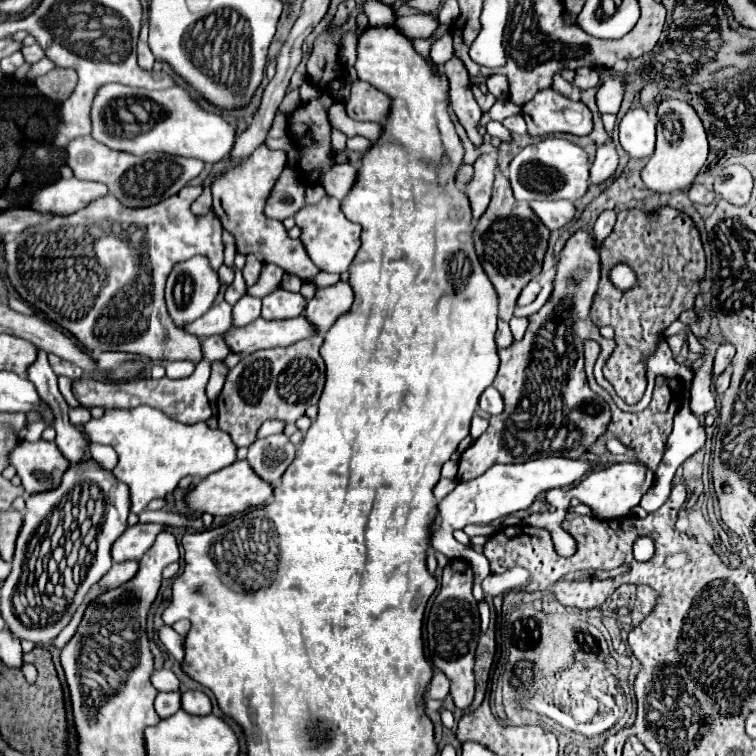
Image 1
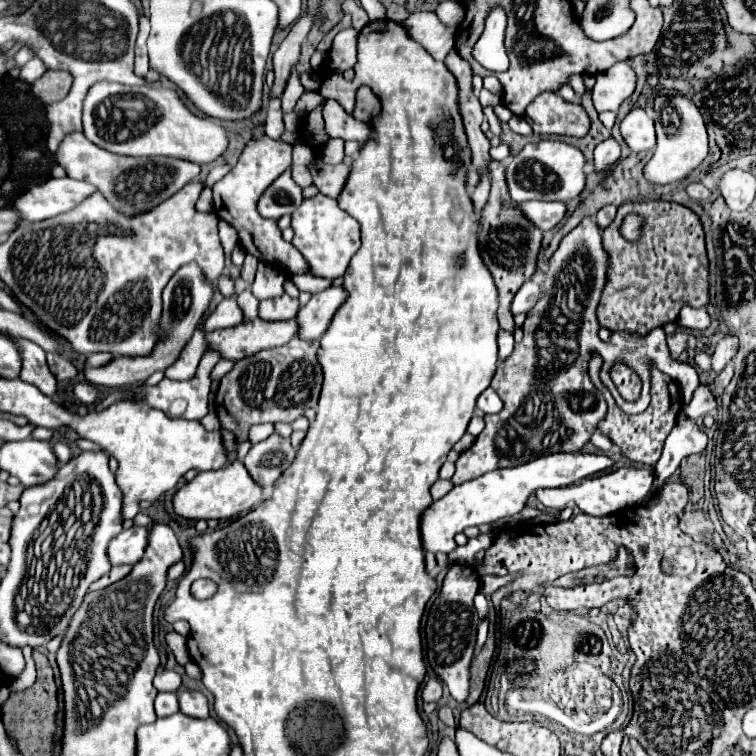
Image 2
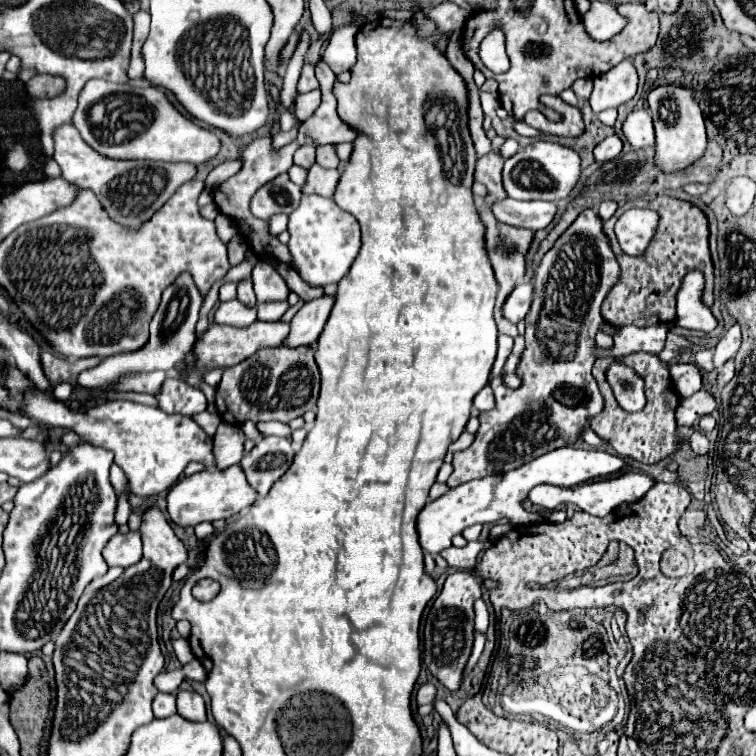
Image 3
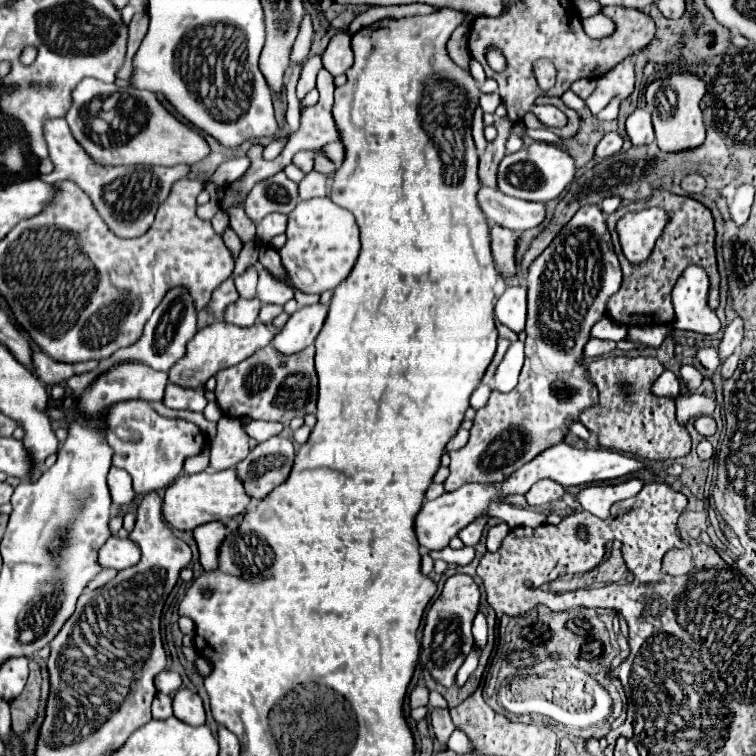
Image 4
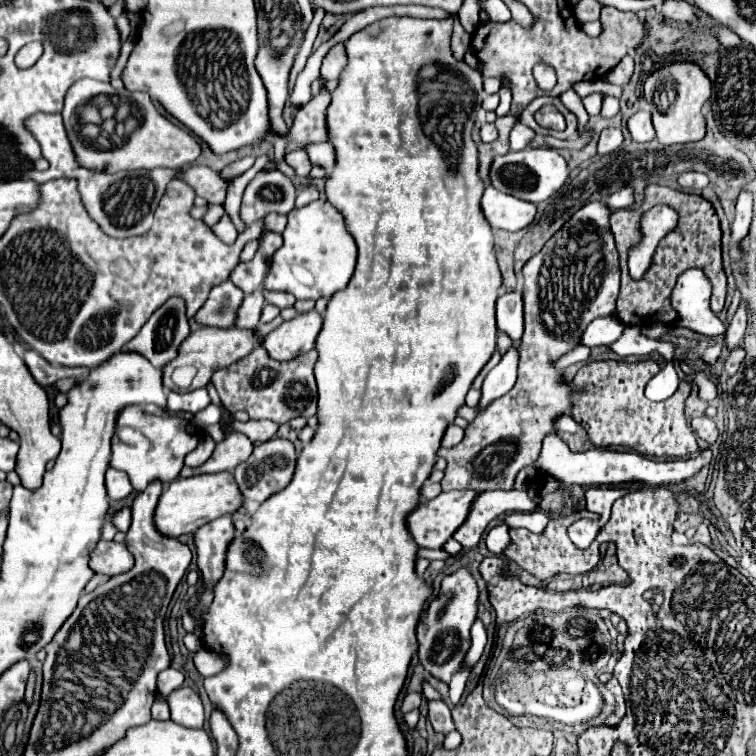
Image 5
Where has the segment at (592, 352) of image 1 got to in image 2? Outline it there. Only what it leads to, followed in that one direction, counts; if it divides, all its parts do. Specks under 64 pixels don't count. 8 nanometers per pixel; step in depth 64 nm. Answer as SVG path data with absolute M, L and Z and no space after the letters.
M592 356L590 368L588 368L588 370L590 370L590 376L592 376L592 382L596 384L596 388L604 394L604 398L606 398L606 402L608 402L606 418L598 424L598 430L600 430L604 436L608 436L608 438L620 448L620 452L622 452L626 458L630 458L632 462L656 464L656 462L660 460L660 456L662 456L664 442L666 442L670 430L674 428L678 414L680 414L680 410L682 410L682 398L680 398L680 390L678 390L676 382L674 382L670 376L666 376L664 372L660 372L658 368L650 368L650 394L652 394L652 402L650 402L650 406L648 406L642 414L628 416L628 414L624 414L624 412L616 406L616 402L614 402L610 390L600 382L600 376L598 376L600 368L602 368L602 358L600 358L600 356Z

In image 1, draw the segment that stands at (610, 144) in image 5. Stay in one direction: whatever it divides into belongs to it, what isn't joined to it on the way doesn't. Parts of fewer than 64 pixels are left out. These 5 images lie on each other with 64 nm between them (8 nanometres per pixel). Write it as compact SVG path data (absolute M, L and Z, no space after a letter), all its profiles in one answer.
M614 142L602 144L598 148L598 152L596 152L594 164L590 168L590 180L592 180L592 184L600 184L600 182L608 180L614 174L616 166L618 166L618 152L616 152Z

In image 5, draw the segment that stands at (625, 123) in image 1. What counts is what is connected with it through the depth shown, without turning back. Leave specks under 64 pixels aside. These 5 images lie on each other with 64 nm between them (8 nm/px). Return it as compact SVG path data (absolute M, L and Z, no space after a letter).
M646 110L636 112L636 114L628 120L628 130L630 130L634 142L648 142L648 140L655 138L655 130L654 126L652 126L650 112L646 112Z

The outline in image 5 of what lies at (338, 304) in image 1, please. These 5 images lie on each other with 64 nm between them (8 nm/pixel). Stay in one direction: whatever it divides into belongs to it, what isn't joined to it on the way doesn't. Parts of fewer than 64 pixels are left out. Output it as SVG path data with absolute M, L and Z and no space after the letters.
M314 310L300 314L288 322L282 322L276 330L264 336L262 348L272 360L288 362L314 348L316 336L322 328L322 316Z

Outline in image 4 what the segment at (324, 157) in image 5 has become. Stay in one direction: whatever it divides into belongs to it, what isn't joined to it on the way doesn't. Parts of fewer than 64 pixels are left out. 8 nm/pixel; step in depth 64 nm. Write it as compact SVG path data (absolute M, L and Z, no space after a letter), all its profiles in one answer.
M330 142L322 148L322 154L332 160L336 164L336 168L342 164L342 148L340 148L340 142Z

